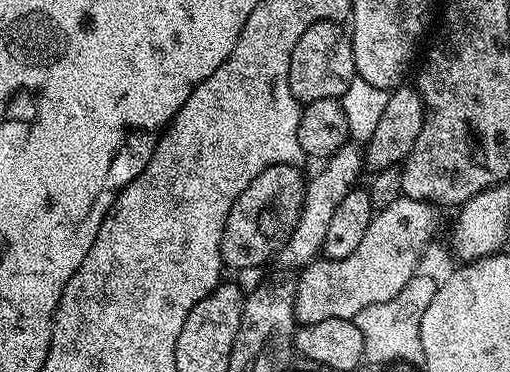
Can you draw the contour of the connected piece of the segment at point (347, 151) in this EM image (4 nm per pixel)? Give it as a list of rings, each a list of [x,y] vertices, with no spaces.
[[[350,141],[338,149],[330,159],[324,160],[322,167],[325,168],[314,179],[310,178],[306,182],[301,214],[298,215],[296,223],[292,224],[287,238],[279,248],[279,260],[281,259],[285,267],[304,269],[318,258],[331,216],[335,213],[339,201],[343,201],[343,197],[347,197],[347,193],[358,186],[357,178],[360,177],[361,170],[366,170],[367,160],[364,150],[356,142]]]

